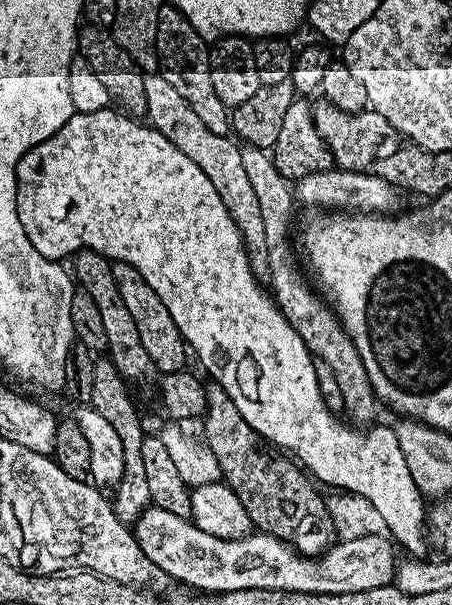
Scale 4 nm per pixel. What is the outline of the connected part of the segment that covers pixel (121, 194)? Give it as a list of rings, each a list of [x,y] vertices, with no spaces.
[[[113,108],[86,114],[74,112],[71,120],[67,120],[67,124],[63,124],[63,128],[59,128],[59,132],[55,132],[38,146],[31,147],[19,160],[17,165],[17,211],[19,220],[23,224],[23,232],[27,232],[27,240],[31,240],[31,244],[35,248],[35,252],[39,252],[39,256],[50,260],[65,260],[65,257],[68,259],[70,256],[76,255],[79,250],[94,250],[113,262],[131,264],[131,268],[135,268],[139,272],[139,276],[143,276],[143,280],[147,280],[147,284],[151,284],[151,288],[155,288],[159,300],[163,300],[163,304],[167,304],[167,312],[171,312],[171,320],[175,320],[179,332],[185,337],[188,349],[192,353],[194,350],[198,360],[205,365],[206,372],[210,374],[208,377],[212,381],[218,382],[227,392],[227,396],[231,396],[231,400],[235,400],[235,408],[239,408],[239,412],[243,412],[243,420],[247,420],[247,424],[251,424],[251,428],[255,428],[255,432],[260,434],[266,443],[292,455],[318,483],[326,482],[329,488],[357,494],[359,497],[369,500],[375,506],[376,511],[383,516],[384,523],[389,529],[388,537],[400,549],[402,546],[403,549],[410,550],[413,553],[410,555],[413,556],[428,555],[425,554],[429,550],[429,542],[425,539],[427,502],[419,492],[415,480],[411,480],[411,471],[407,469],[407,460],[403,460],[403,448],[399,448],[396,429],[392,425],[380,426],[380,424],[369,429],[354,429],[349,422],[342,420],[327,406],[325,398],[320,392],[319,380],[316,378],[317,362],[314,355],[309,353],[303,340],[284,318],[283,312],[267,293],[266,287],[258,282],[251,272],[251,264],[247,260],[247,252],[243,240],[239,236],[239,228],[235,228],[235,220],[231,220],[227,208],[223,208],[223,200],[219,200],[219,192],[215,192],[211,180],[207,180],[207,176],[203,173],[203,168],[199,168],[199,164],[195,164],[195,160],[187,160],[187,156],[183,156],[183,152],[179,152],[179,148],[175,148],[175,144],[171,144],[171,140],[167,140],[167,136],[163,136],[152,126],[142,124]]]

